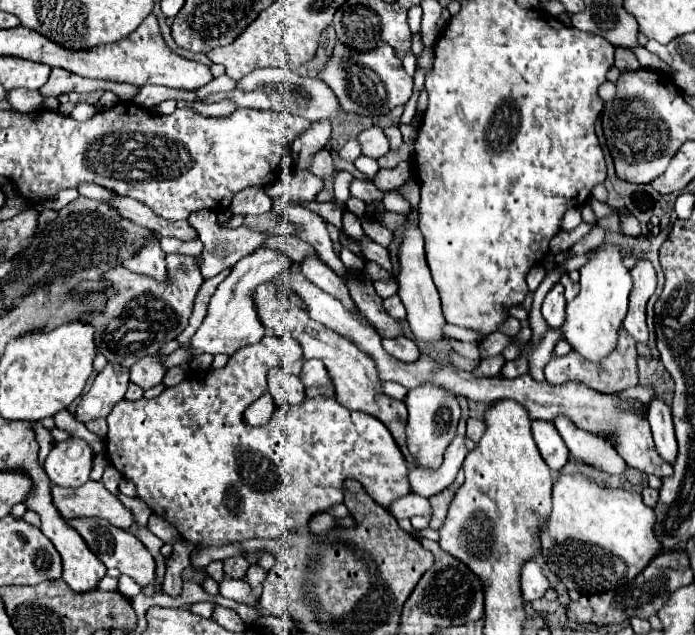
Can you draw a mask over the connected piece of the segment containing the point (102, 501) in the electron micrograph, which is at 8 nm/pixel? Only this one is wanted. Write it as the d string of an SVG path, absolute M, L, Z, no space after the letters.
M90 480L80 488L52 486L52 500L62 518L98 516L108 520L112 526L124 530L128 530L134 524L130 510L126 510L122 502L102 486L102 482Z

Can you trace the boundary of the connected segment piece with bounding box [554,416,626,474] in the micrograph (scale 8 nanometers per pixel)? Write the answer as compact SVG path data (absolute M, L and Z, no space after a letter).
M560 416L554 420L554 426L560 432L560 436L564 438L572 458L576 458L596 470L608 472L608 474L622 474L624 472L626 462L602 438L592 436L586 430L580 430L578 426L574 426L570 422L570 418Z

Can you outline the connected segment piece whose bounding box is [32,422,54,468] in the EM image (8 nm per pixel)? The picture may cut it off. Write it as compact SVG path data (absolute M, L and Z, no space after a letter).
M34 422L32 427L36 432L36 440L40 447L38 461L40 466L43 468L45 459L53 448L54 440L50 431L44 428L39 422Z

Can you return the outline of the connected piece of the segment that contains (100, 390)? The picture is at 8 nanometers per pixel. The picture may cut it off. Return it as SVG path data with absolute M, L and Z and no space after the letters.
M106 364L104 370L96 376L88 394L80 398L76 418L80 422L104 418L112 410L114 402L120 402L124 398L128 382L130 382L130 370L126 370L124 366Z

